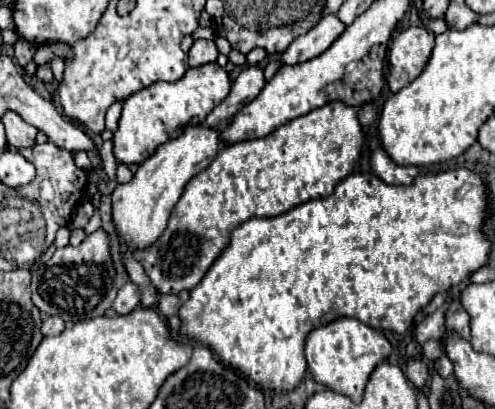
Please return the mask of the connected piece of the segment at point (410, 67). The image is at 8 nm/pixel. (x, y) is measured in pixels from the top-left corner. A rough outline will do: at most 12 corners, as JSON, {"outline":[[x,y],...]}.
{"outline":[[410,26],[390,42],[388,86],[408,86],[428,62],[434,34]]}

